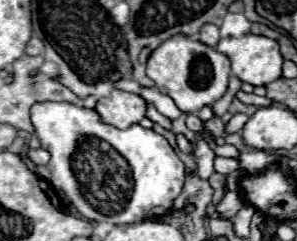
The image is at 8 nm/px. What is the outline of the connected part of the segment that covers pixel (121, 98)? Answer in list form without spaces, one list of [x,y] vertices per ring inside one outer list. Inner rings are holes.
[[[115,88],[109,96],[103,96],[97,102],[95,112],[105,124],[115,128],[129,128],[145,118],[145,100],[137,94]]]

